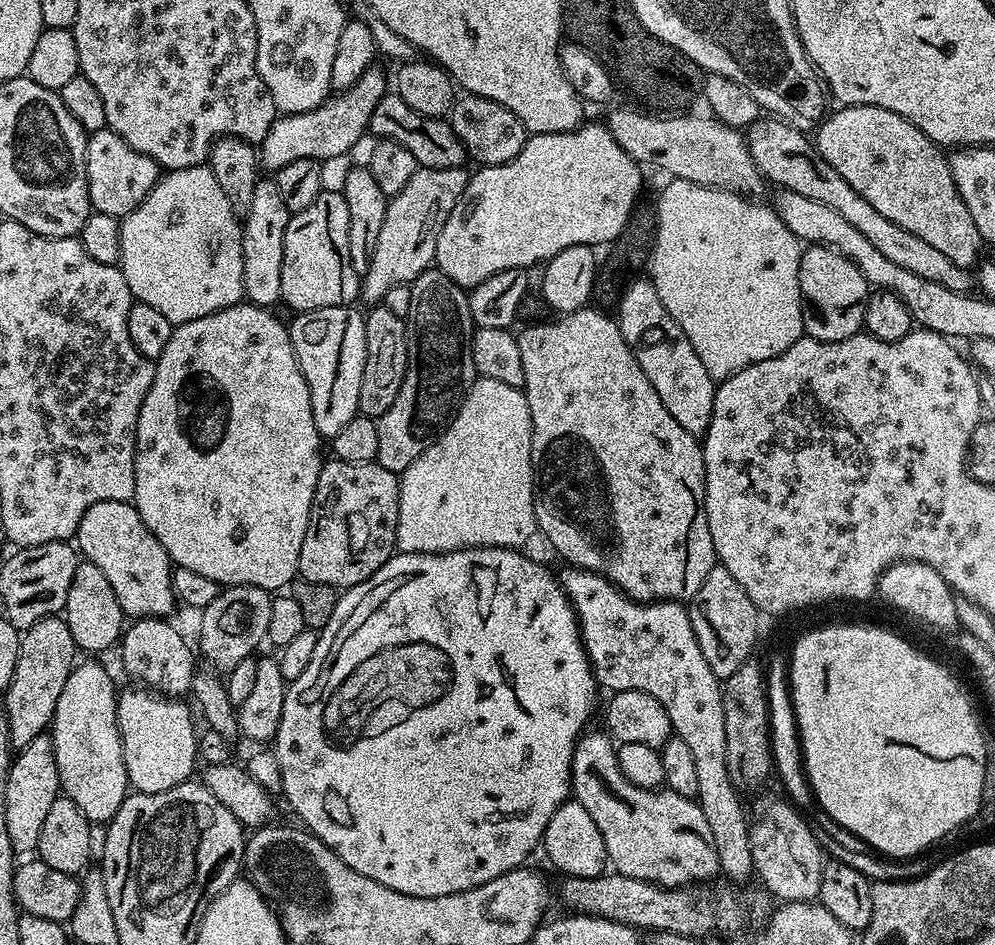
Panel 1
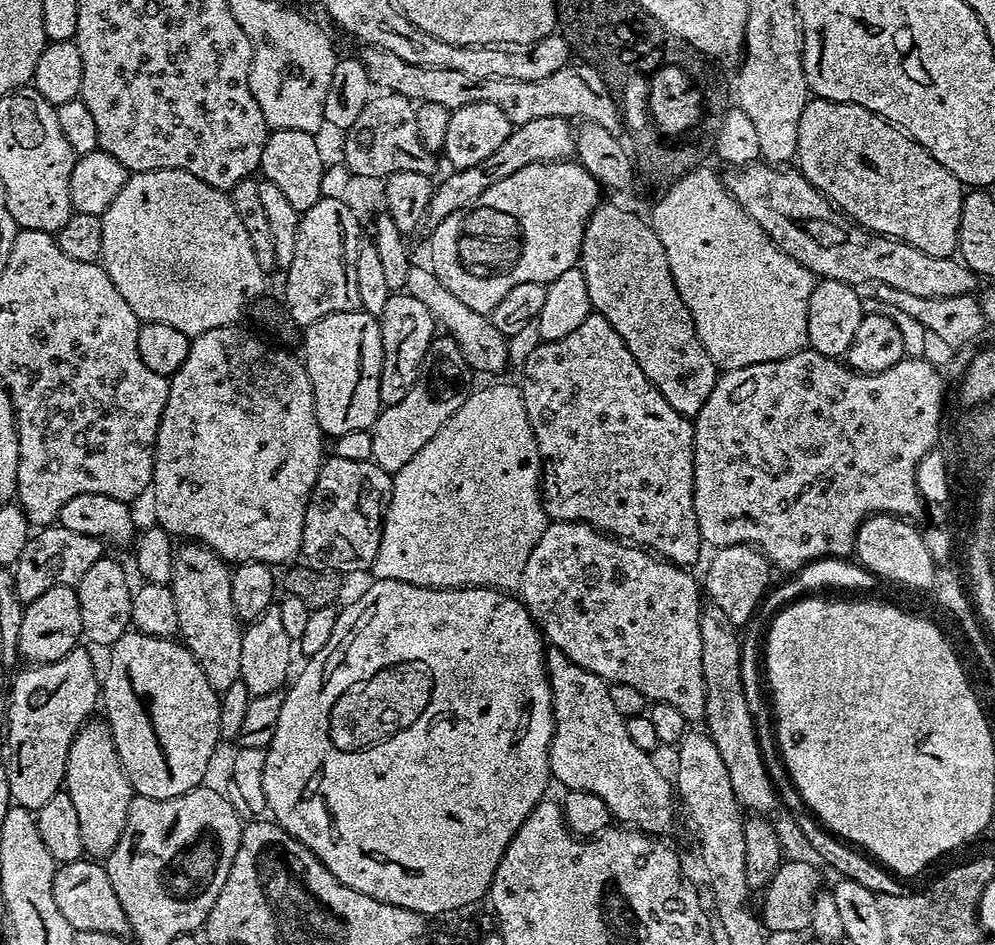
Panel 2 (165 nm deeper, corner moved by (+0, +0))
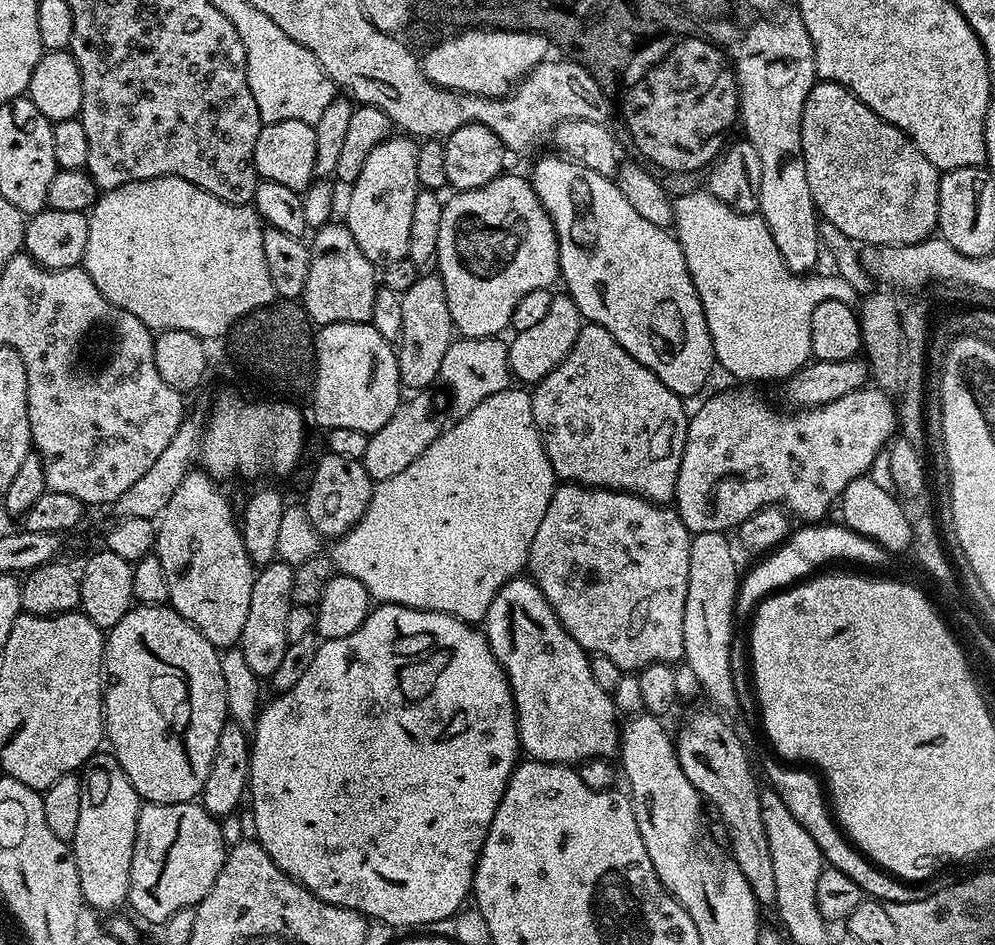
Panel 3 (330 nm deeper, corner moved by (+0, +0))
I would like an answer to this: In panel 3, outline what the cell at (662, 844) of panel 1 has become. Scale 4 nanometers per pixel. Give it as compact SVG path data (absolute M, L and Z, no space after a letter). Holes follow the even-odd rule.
M527 575L516 576L494 594L482 631L497 662L508 675L516 703L520 747L531 759L579 765L595 756L617 755L616 701L590 674L590 656L562 626L542 590Z

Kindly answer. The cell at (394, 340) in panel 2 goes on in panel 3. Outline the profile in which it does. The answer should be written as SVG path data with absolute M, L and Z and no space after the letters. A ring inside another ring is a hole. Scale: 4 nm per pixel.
M421 275L401 295L402 334L398 341L396 361L400 371L400 383L408 390L428 390L437 383L442 358L454 339L450 318L450 306L446 302L446 290L439 275Z

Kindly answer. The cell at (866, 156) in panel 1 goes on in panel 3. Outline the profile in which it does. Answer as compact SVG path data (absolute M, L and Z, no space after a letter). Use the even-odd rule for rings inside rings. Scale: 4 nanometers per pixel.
M817 82L813 84L810 94L804 103L802 110L802 154L806 166L806 182L810 182L810 194L816 203L817 213L825 221L833 224L843 234L848 235L852 240L864 246L875 246L877 244L920 244L923 240L929 239L938 228L938 186L942 175L940 169L933 166L930 158L922 154L913 144L912 139L896 125L886 122L877 112L870 110L870 106L863 104L860 99L842 84L831 82Z

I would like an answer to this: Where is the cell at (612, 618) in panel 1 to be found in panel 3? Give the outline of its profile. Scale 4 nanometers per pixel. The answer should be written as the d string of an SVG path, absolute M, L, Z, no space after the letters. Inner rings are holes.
M557 483L550 498L550 506L546 506L546 515L538 526L538 534L534 534L534 542L530 546L530 554L526 565L530 579L542 590L546 602L558 614L562 626L582 646L585 652L610 658L621 673L632 674L651 664L675 665L684 658L684 635L682 622L686 618L686 590L690 582L690 546L693 533L680 520L675 507L654 504L651 500L643 500L632 492L616 492L612 488L588 488L584 484Z

